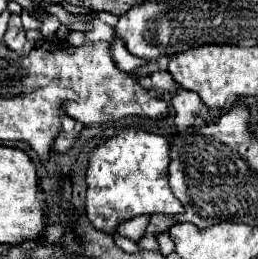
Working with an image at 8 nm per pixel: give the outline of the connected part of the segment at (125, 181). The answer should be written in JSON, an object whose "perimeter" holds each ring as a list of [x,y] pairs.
{"perimeter":[[[122,129],[118,135],[108,137],[96,145],[88,155],[86,167],[86,213],[90,223],[106,233],[136,215],[154,213],[182,213],[182,203],[174,197],[168,185],[168,139],[142,129]]]}

